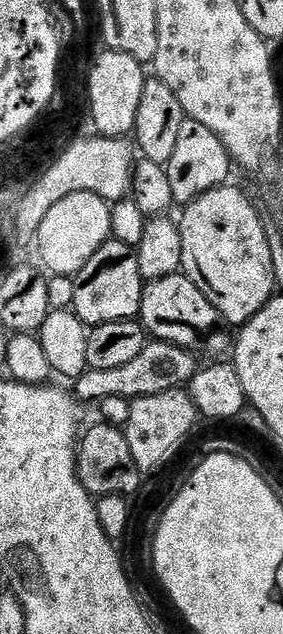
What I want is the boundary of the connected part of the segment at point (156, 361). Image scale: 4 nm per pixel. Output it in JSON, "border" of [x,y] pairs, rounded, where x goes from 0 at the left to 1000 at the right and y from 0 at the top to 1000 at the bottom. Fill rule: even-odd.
{"border":[[[555,536],[519,541],[495,558],[438,574],[431,580],[325,584],[314,582],[265,598],[258,620],[286,634],[357,636],[382,625],[424,625],[428,628],[516,628],[527,623],[562,623],[565,618],[618,615],[664,606],[686,596],[700,582],[696,563],[671,554],[643,552],[622,544],[594,544]]]}

